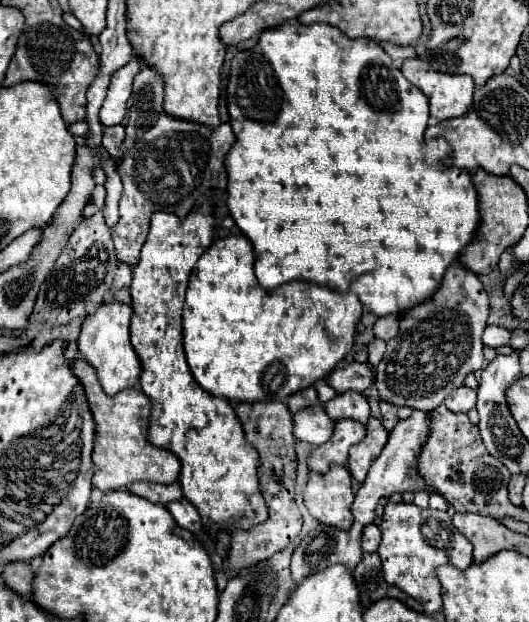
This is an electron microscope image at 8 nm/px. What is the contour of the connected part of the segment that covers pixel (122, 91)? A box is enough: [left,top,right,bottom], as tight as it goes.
[99,55,143,125]

